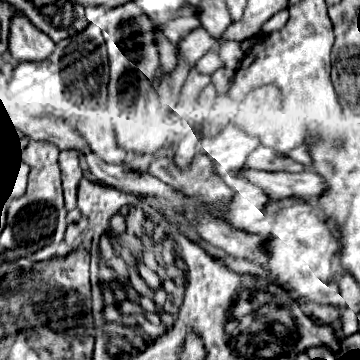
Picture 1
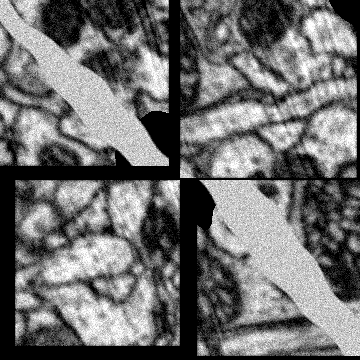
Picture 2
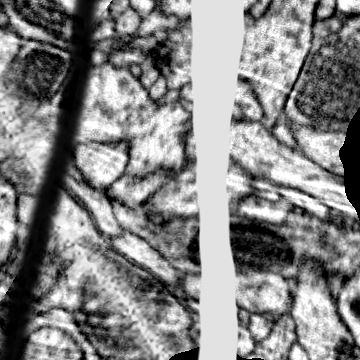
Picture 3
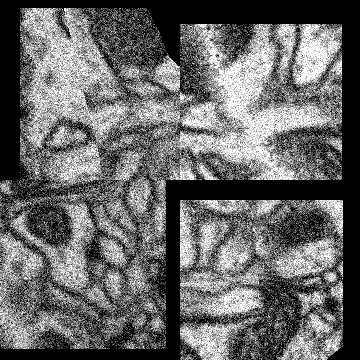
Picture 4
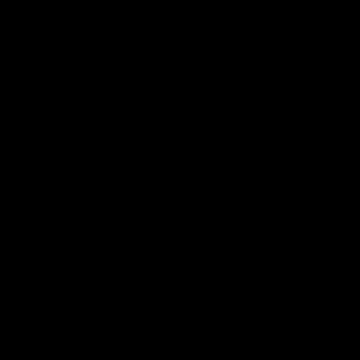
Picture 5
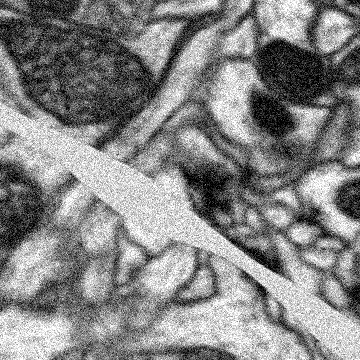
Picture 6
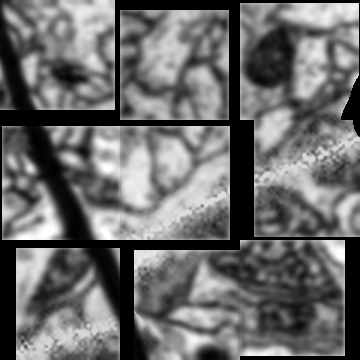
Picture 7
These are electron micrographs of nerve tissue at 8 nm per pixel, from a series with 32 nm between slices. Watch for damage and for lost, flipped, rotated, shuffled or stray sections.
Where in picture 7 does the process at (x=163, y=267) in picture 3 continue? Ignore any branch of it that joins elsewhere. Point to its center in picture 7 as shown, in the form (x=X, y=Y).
(x=271, y=132)

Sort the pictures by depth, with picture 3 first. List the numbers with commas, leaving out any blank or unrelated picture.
3, 7, 4, 2, 6, 1

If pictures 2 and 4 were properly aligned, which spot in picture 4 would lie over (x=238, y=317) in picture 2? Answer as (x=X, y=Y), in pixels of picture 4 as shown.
(x=239, y=331)

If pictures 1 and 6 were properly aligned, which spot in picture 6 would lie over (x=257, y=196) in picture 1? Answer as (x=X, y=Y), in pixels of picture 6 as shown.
(x=93, y=242)

